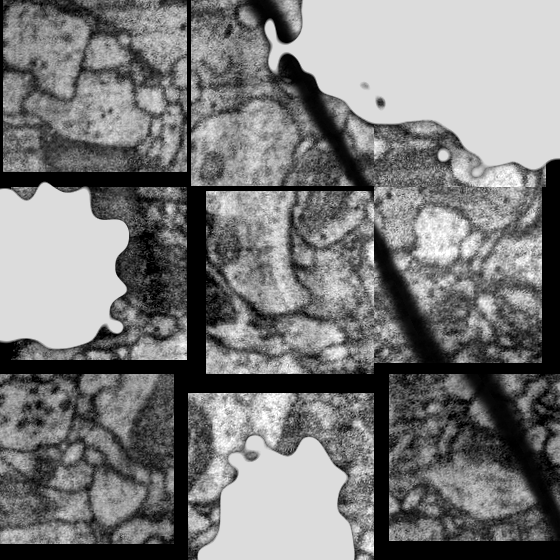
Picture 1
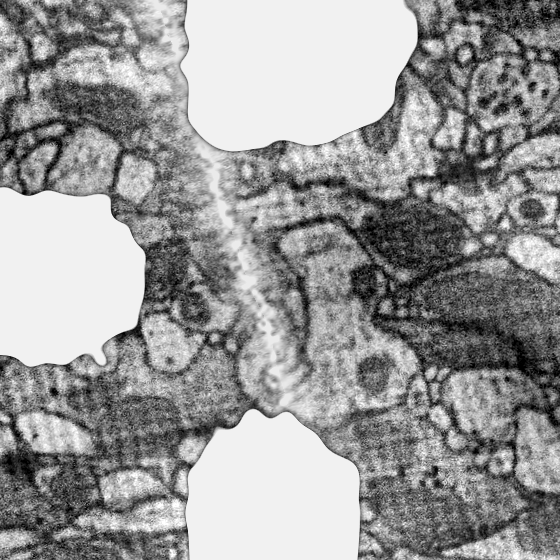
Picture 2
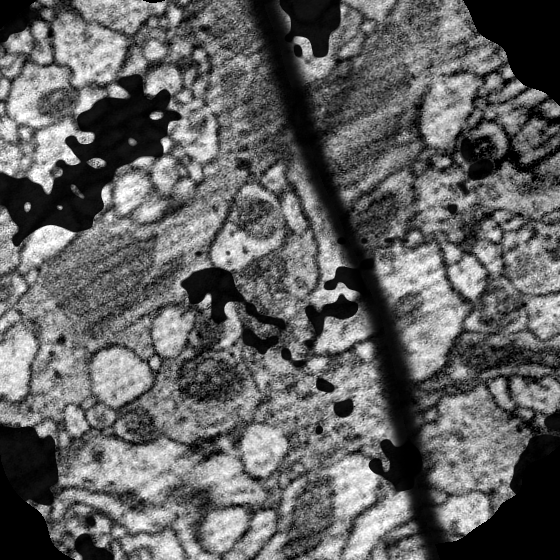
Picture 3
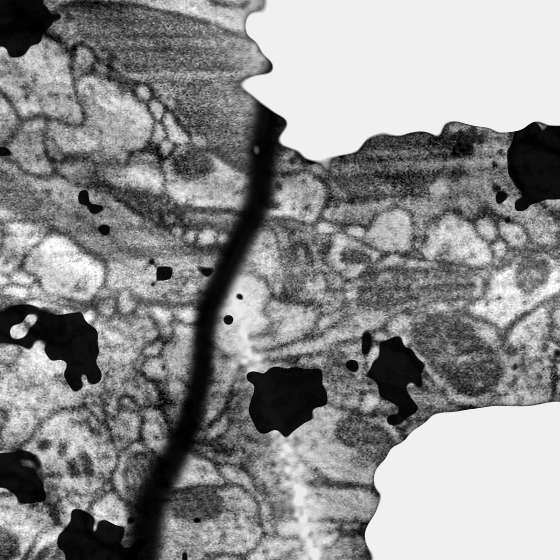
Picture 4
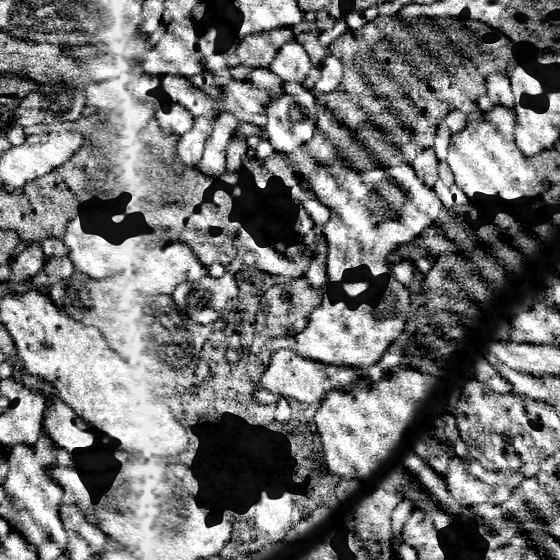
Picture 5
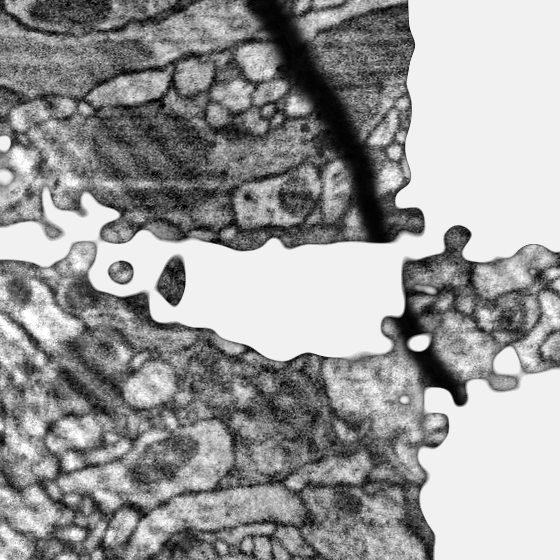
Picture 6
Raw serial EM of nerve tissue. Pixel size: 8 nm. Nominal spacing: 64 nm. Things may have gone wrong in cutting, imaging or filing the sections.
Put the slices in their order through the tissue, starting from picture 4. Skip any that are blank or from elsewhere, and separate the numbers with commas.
4, 6, 3, 5, 2, 1

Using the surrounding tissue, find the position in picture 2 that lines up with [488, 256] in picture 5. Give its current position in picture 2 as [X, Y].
[462, 321]

